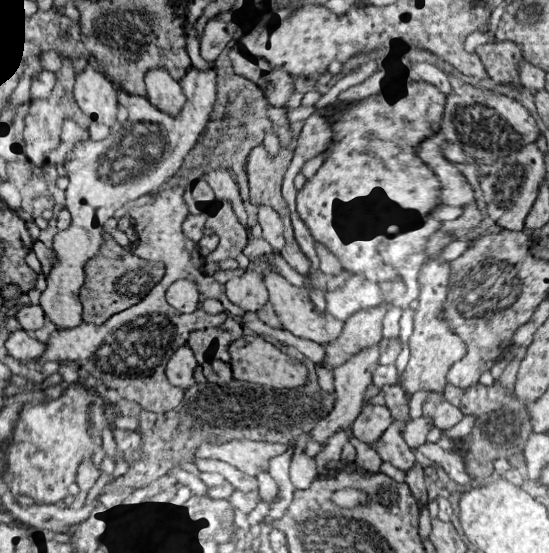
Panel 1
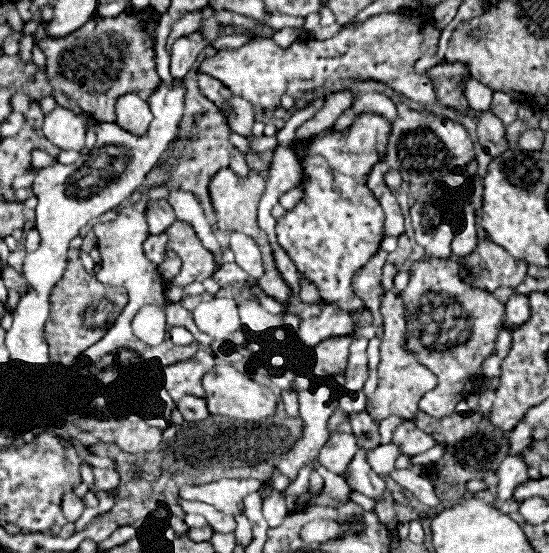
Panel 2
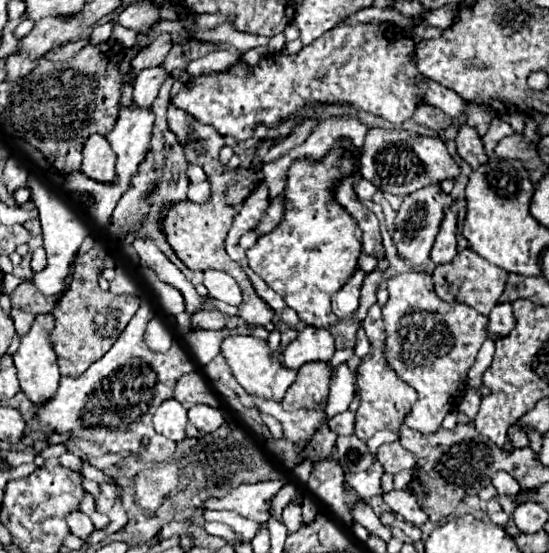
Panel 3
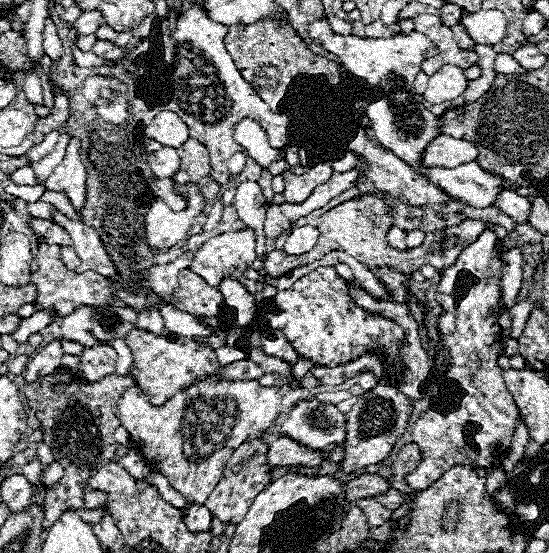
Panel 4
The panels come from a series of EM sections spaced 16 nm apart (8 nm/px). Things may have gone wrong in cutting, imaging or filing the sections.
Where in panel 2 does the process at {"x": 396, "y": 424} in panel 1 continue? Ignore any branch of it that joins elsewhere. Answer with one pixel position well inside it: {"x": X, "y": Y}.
{"x": 370, "y": 484}

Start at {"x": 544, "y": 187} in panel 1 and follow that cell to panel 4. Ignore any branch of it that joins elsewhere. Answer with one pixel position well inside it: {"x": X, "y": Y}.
{"x": 281, "y": 452}

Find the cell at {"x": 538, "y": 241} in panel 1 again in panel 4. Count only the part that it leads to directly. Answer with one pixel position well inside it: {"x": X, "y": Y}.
{"x": 241, "y": 482}

